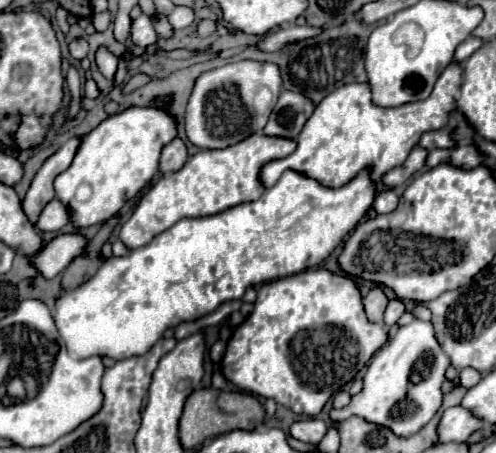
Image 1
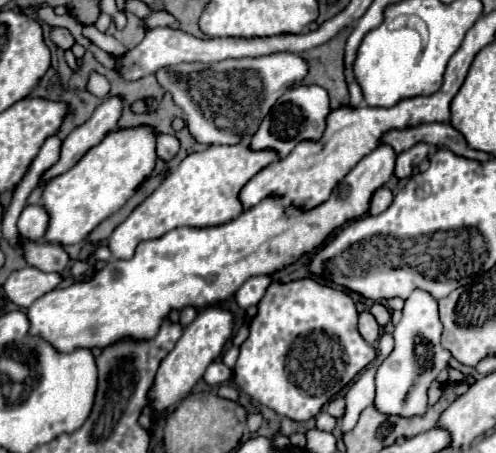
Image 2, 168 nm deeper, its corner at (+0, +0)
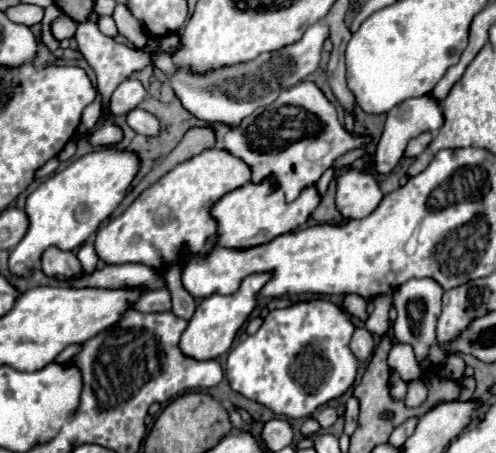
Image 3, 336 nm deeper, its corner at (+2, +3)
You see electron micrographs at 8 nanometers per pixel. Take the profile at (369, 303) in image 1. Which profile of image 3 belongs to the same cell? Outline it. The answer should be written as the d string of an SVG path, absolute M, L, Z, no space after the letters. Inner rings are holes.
M358 328L350 340L350 350L358 362L366 362L374 350L374 336L366 328Z

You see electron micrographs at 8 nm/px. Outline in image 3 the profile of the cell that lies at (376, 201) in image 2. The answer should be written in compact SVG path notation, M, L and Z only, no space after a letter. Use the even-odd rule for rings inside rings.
M352 166L338 168L336 174L336 208L346 220L364 218L380 204L382 192L374 176L354 170Z

